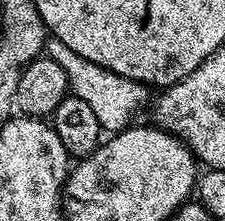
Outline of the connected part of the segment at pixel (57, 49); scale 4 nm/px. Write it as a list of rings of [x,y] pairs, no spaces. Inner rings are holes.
[[[48,37],[45,41],[44,53],[51,57],[53,61],[59,63],[63,72],[67,74],[70,93],[87,103],[95,113],[95,118],[100,122],[100,126],[107,132],[118,132],[130,125],[133,114],[140,108],[147,98],[148,87],[141,83],[135,83],[122,75],[117,75],[113,71],[97,66],[87,58],[75,54],[75,50],[70,50],[63,42],[53,37]]]

